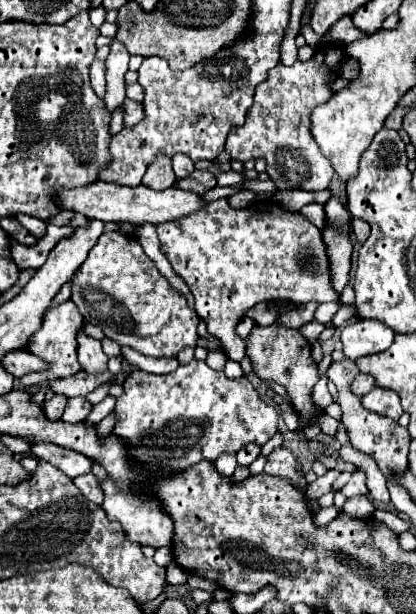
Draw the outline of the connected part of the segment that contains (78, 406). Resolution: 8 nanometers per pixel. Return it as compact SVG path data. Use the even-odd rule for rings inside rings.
M84 396L70 398L66 404L66 410L62 414L62 420L64 422L82 422L90 414L90 410L92 410L92 404Z

